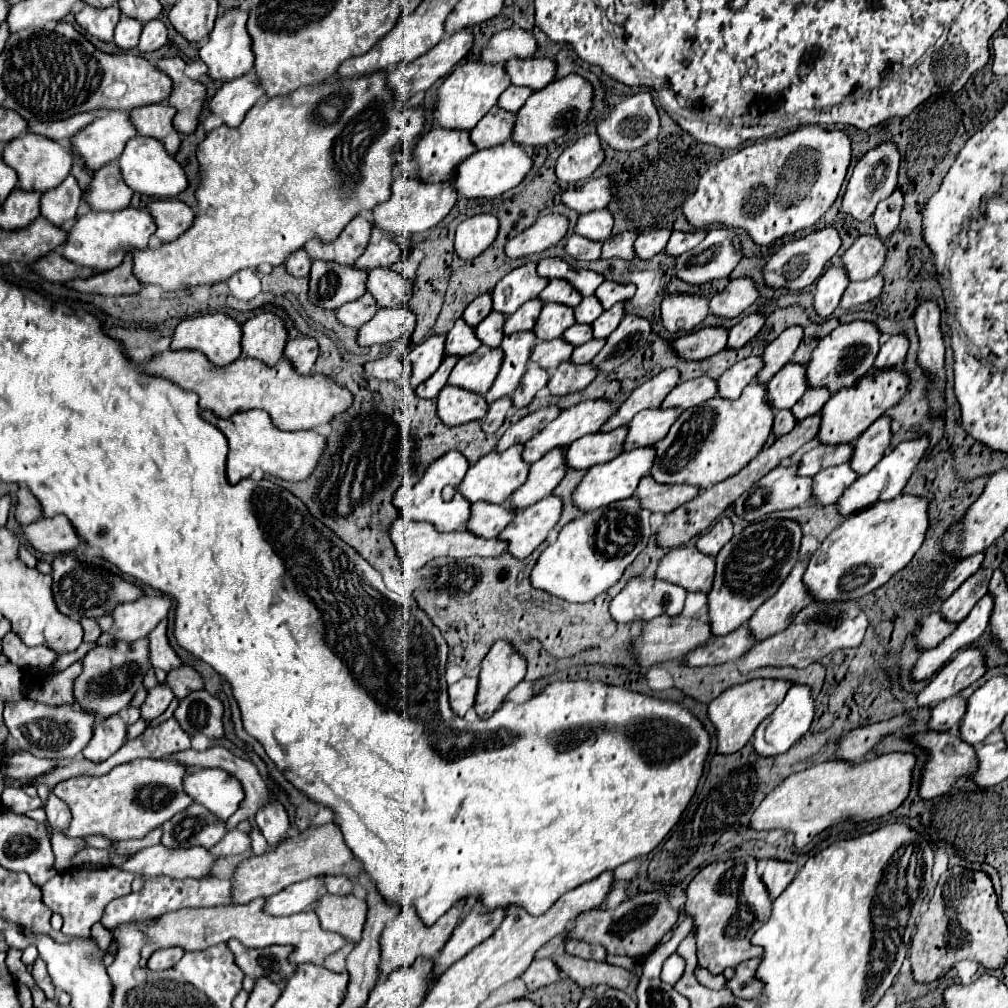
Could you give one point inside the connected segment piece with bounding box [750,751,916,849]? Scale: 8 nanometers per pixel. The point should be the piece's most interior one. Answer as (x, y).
(807, 802)

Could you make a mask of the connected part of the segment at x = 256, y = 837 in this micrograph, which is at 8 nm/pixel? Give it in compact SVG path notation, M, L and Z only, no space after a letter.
M256 827L250 831L250 837L252 837L252 851L254 851L254 855L264 855L268 851L268 843L266 843L266 839L260 835L260 831Z

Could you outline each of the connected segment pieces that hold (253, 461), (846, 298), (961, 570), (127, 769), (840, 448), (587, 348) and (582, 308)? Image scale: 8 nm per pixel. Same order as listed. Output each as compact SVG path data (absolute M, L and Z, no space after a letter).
M244 411L236 413L230 419L214 417L214 413L202 413L206 421L216 425L228 439L228 463L226 475L230 483L238 483L252 475L254 469L262 469L268 475L286 481L306 481L310 473L314 473L314 465L322 461L322 453L326 453L326 437L318 431L282 431L278 429L264 411Z
M874 275L866 281L852 281L848 285L848 289L844 291L842 295L842 301L840 301L840 307L842 309L854 309L856 305L862 305L862 303L868 303L872 301L874 297L878 297L882 293L882 287L884 287L884 281L882 281L882 275Z
M978 553L978 555L970 555L966 559L962 559L956 569L948 575L948 579L944 581L944 587L942 587L942 597L950 597L970 575L974 575L980 567L982 567L982 561L984 561L984 553Z
M172 757L130 761L116 765L102 777L72 777L62 781L52 789L52 793L66 801L72 811L72 825L68 829L70 837L104 833L116 841L140 839L192 803L182 789L186 769L186 765Z
M852 443L812 447L802 455L798 475L816 475L822 469L850 461L850 457L852 457Z
M592 339L592 341L584 343L582 347L576 347L570 359L576 363L588 363L588 361L592 361L592 357L598 355L598 351L602 351L602 345L606 345L606 339Z
M590 295L590 297L584 297L582 303L574 309L574 315L576 315L576 323L594 323L598 315L602 315L602 303L598 301L598 297Z

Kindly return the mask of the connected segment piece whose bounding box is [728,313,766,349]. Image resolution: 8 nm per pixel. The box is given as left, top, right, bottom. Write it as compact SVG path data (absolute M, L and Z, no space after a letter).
M750 313L740 323L736 323L728 333L728 347L742 347L746 345L756 333L762 329L766 321L766 313Z

